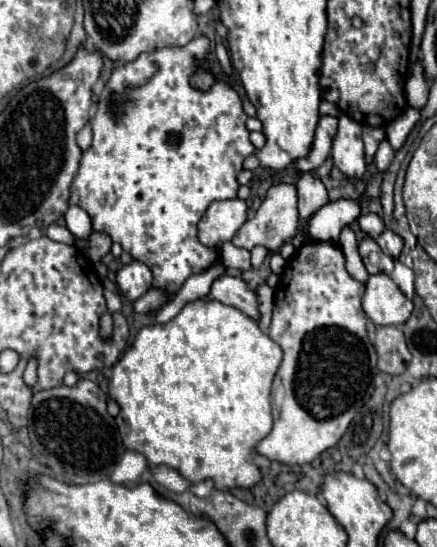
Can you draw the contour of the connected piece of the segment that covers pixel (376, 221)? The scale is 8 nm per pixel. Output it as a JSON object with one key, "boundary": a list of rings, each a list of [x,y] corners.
{"boundary":[[[362,213],[362,215],[358,217],[358,223],[360,223],[360,229],[362,229],[366,235],[374,237],[374,239],[386,229],[382,217],[376,215],[376,213]]]}

